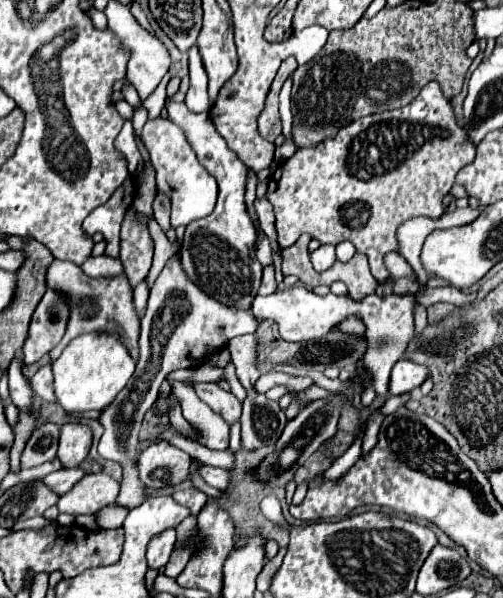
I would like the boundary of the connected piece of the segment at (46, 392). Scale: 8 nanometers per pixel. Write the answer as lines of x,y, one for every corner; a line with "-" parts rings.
45,365
41,367
33,377
31,377
31,387
33,387
33,393
43,399
43,401
55,401
55,395
53,395
53,373
51,373
51,365

